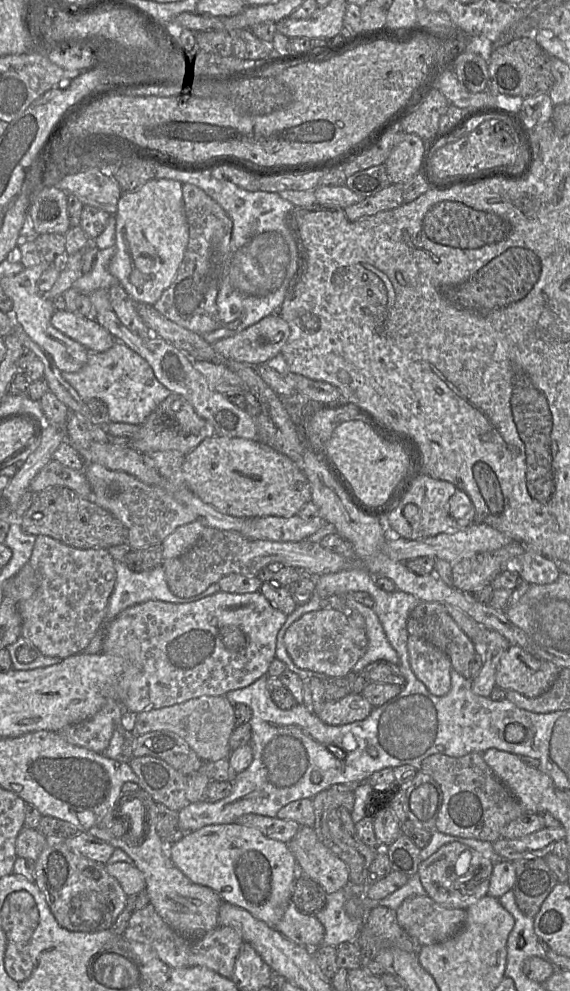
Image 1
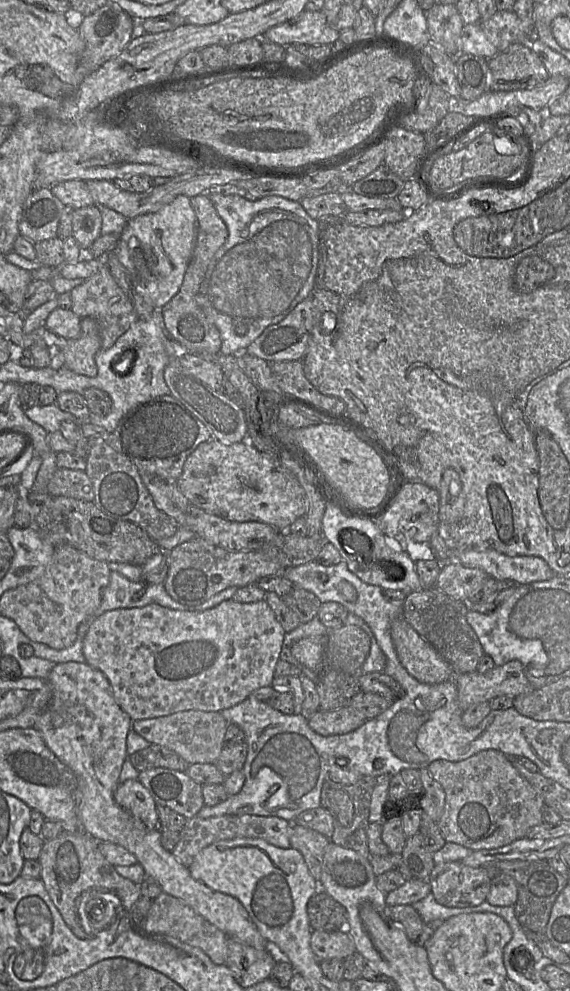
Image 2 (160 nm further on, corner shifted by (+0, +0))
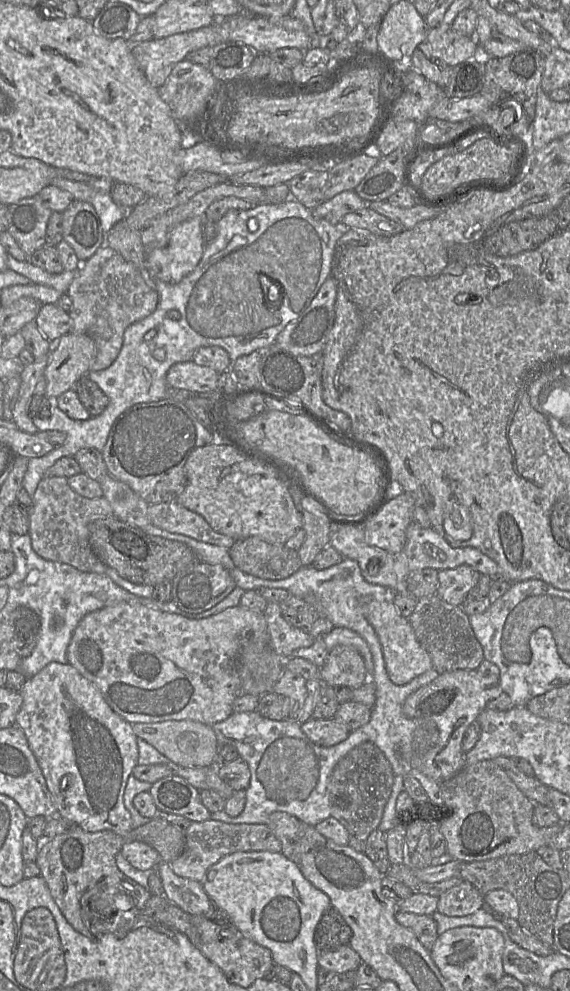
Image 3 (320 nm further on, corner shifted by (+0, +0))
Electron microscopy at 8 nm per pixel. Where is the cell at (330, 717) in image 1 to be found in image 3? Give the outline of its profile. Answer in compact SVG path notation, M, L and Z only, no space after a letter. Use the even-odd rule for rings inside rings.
M335 717L327 720L311 718L301 725L302 732L316 745L330 747L344 741L350 734L344 723Z

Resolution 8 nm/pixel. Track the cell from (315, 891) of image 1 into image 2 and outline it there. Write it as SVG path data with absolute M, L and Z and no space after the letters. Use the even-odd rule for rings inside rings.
M318 890L309 899L307 915L312 930L333 932L348 926L345 908L323 890Z

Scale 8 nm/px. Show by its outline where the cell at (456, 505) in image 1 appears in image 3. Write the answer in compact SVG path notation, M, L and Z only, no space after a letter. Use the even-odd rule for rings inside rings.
M405 492L388 501L361 527L366 542L391 554L401 553L415 506L414 498Z

